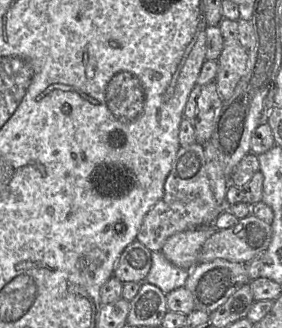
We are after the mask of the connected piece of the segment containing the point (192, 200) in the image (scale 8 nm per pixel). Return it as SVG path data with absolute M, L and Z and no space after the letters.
M197 142L180 146L164 184L164 195L145 215L136 240L151 252L161 251L170 236L199 226L211 226L225 209L226 205L218 204L211 189L204 146Z

